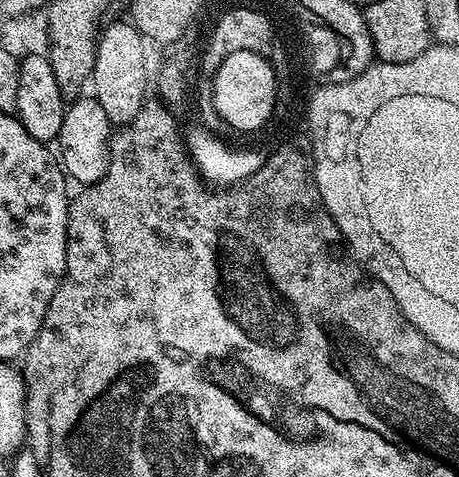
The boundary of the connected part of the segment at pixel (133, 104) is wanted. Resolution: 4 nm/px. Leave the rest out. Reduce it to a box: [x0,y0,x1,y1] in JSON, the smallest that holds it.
[93,22,149,125]

